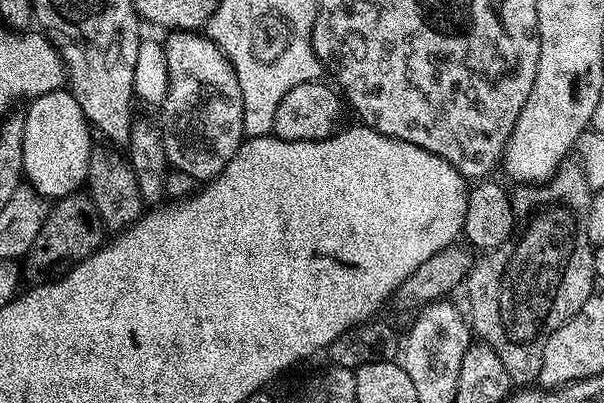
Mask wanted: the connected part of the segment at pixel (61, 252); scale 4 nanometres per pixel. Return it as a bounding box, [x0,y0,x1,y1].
[22,193,106,284]

